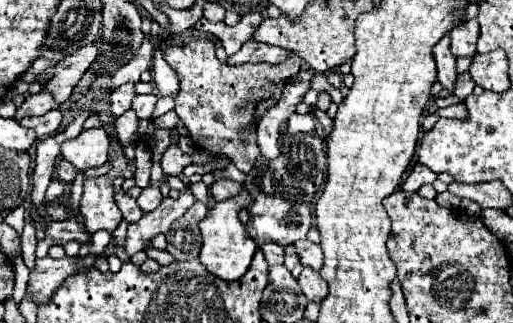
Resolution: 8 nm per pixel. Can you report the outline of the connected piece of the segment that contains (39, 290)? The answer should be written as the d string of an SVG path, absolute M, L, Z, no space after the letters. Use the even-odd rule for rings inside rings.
M96 255L94 265L92 267L80 267L78 261L82 257L62 257L62 259L52 259L52 257L44 257L44 259L36 259L36 269L30 273L30 281L28 281L28 293L34 295L36 303L44 303L50 299L50 295L58 289L58 285L62 285L62 281L68 275L74 273L82 273L82 271L90 271L96 267L96 263L102 259L102 255Z

